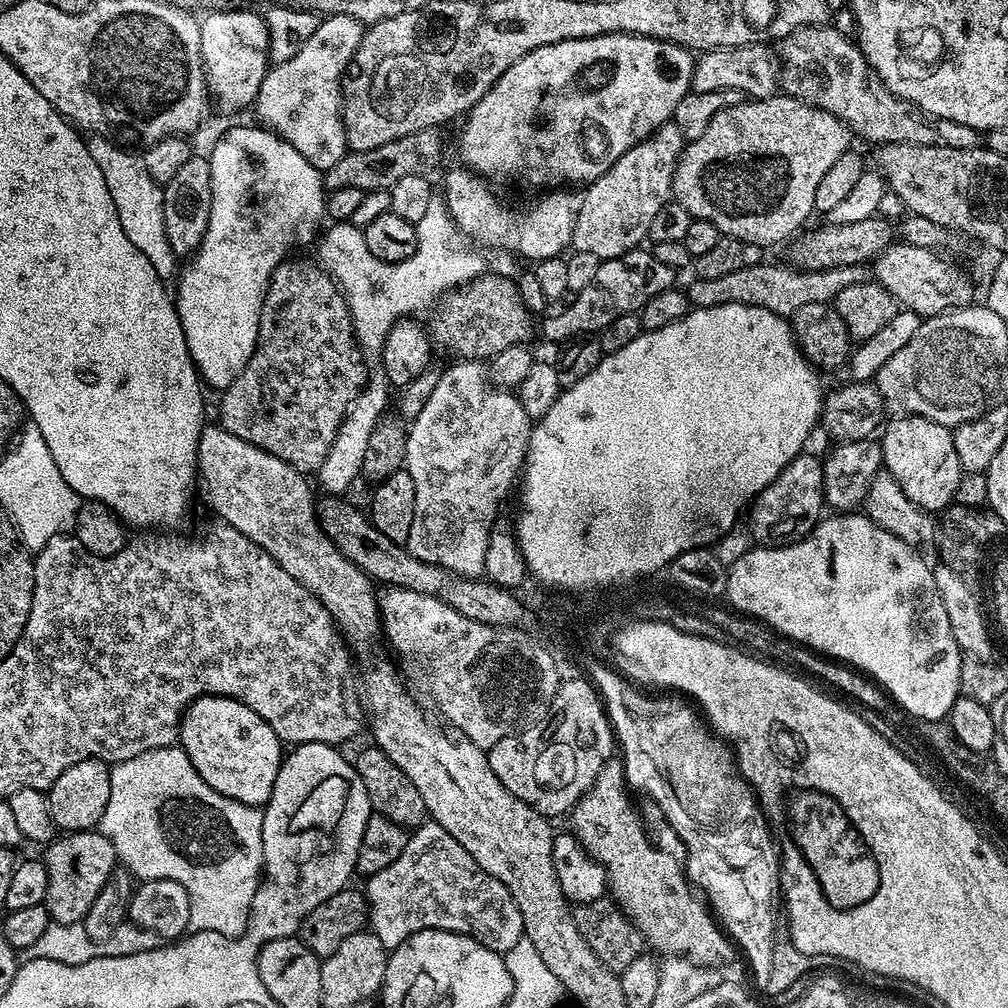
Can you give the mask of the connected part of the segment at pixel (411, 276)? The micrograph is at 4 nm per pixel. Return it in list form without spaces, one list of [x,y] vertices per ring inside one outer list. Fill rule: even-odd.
[[[436,190],[430,196],[425,216],[416,224],[416,250],[410,258],[403,259],[402,262],[388,263],[375,258],[374,254],[367,249],[363,229],[351,221],[335,221],[328,227],[330,228],[323,231],[318,242],[318,245],[320,244],[318,258],[324,270],[340,285],[348,308],[351,310],[352,327],[357,343],[363,353],[370,358],[381,355],[389,331],[399,319],[418,314],[416,312],[428,307],[431,309],[445,292],[462,288],[477,276],[483,275],[485,271],[481,256],[460,242],[460,231],[448,212],[447,200],[444,199],[443,193]]]

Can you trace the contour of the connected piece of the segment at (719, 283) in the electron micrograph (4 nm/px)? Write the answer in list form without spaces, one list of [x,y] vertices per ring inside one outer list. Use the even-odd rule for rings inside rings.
[[[761,262],[754,266],[746,266],[746,270],[734,270],[731,274],[718,274],[714,278],[696,278],[692,285],[687,285],[688,303],[696,310],[714,310],[723,304],[749,304],[755,308],[770,310],[775,316],[791,318],[802,306],[810,302],[822,302],[832,304],[835,298],[846,286],[865,283],[869,279],[870,272],[864,264],[851,264],[850,266],[834,266],[824,270],[806,270],[805,268],[794,268],[787,263],[767,264]]]

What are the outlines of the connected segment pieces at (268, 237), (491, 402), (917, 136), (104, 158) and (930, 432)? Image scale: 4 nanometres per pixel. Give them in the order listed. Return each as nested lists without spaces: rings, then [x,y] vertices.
[[[263,127],[256,128],[232,128],[210,151],[210,159],[212,161],[212,205],[210,206],[210,222],[206,226],[206,234],[202,238],[200,247],[196,249],[194,255],[187,261],[188,264],[179,269],[178,279],[175,281],[176,292],[174,288],[174,303],[176,305],[176,313],[182,322],[182,330],[186,338],[186,346],[188,353],[191,354],[192,360],[196,364],[196,371],[199,372],[201,381],[209,389],[217,388],[223,390],[231,386],[234,378],[238,378],[238,374],[242,374],[242,370],[246,370],[246,362],[250,362],[250,354],[254,354],[254,346],[258,342],[258,322],[262,314],[262,306],[264,305],[264,295],[268,289],[268,283],[272,277],[272,271],[275,270],[281,262],[289,255],[288,252],[295,244],[308,244],[317,239],[318,233],[321,231],[320,219],[323,221],[326,216],[326,180],[322,175],[321,169],[310,166],[310,162],[306,162],[306,158],[302,158],[302,154],[298,154],[298,150],[294,150],[292,144],[288,144],[285,140],[280,139],[275,132]]]
[[[477,359],[460,360],[459,362],[452,362],[448,369],[445,367],[441,371],[438,386],[434,386],[434,394],[430,394],[430,398],[426,401],[426,406],[422,406],[422,414],[418,414],[418,418],[411,421],[410,427],[407,429],[408,441],[406,442],[404,463],[410,478],[414,482],[414,494],[416,497],[414,498],[414,518],[410,526],[406,547],[410,554],[414,554],[414,558],[425,560],[428,564],[443,568],[444,571],[452,572],[455,576],[468,576],[471,573],[471,568],[476,568],[476,570],[483,569],[486,550],[490,547],[488,527],[495,522],[496,511],[499,510],[500,503],[507,498],[508,491],[512,487],[514,487],[513,489],[517,487],[518,477],[521,475],[524,466],[524,455],[528,453],[530,447],[533,423],[533,417],[526,414],[524,403],[521,402],[519,395],[515,391],[504,387],[493,386],[490,383],[489,373],[481,361]]]
[[[832,27],[799,28],[779,41],[782,88],[787,95],[832,113],[848,125],[855,135],[857,132],[862,139],[869,140],[872,146],[937,144],[947,148],[974,148],[981,143],[982,136],[977,129],[962,126],[962,122],[950,122],[950,118],[929,116],[918,104],[911,104],[888,91],[870,75],[868,59],[859,47]]]
[[[92,134],[86,143],[90,150],[90,158],[98,162],[98,170],[102,170],[102,178],[106,178],[106,190],[110,190],[110,198],[114,198],[114,210],[118,210],[118,222],[122,222],[122,230],[126,230],[126,238],[142,250],[142,255],[150,266],[168,282],[177,275],[178,257],[172,252],[172,247],[166,236],[164,221],[164,190],[146,170],[143,159],[136,156],[135,151],[124,146],[117,146],[109,137]]]
[[[896,416],[883,425],[878,443],[884,455],[883,467],[919,507],[944,510],[955,501],[962,469],[958,450],[954,450],[954,438],[945,425],[921,416]]]

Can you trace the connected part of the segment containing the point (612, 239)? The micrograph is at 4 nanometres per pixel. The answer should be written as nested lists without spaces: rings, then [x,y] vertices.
[[[669,122],[657,128],[646,139],[638,141],[634,147],[627,148],[622,158],[618,158],[618,162],[614,162],[614,166],[606,170],[606,174],[591,181],[583,189],[584,197],[581,195],[578,200],[571,247],[578,252],[598,254],[598,258],[602,261],[621,256],[623,252],[633,251],[637,246],[643,245],[640,243],[645,243],[654,214],[658,214],[658,210],[662,210],[662,206],[667,204],[672,196],[674,170],[680,153],[684,151],[685,143],[684,133],[674,122]]]

